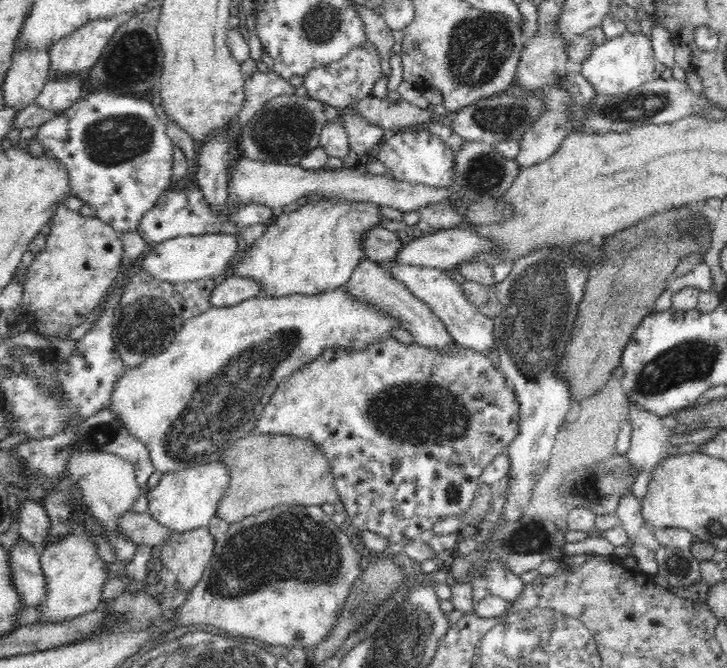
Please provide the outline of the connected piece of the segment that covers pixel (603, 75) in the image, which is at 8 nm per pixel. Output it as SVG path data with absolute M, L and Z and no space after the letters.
M628 31L623 35L613 37L594 48L590 58L582 63L581 74L598 96L629 94L649 80L656 78L654 52L650 41L649 35L632 34Z

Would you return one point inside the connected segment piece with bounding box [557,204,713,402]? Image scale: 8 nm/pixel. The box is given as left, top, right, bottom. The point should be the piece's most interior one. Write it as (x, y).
(638, 263)

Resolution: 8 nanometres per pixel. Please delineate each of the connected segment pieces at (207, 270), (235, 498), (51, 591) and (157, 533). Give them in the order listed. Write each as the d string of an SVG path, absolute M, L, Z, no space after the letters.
M200 234L200 236L174 236L168 240L162 240L156 246L150 246L142 256L142 269L150 273L150 275L166 282L192 282L193 280L202 280L204 277L213 277L217 281L223 278L222 273L227 272L230 264L234 262L236 256L236 237L231 235L219 234Z
M254 428L216 461L224 463L230 471L230 482L216 506L216 517L228 524L279 504L310 506L338 502L328 459L310 441L290 435L266 435Z
M81 529L70 538L41 550L39 558L47 590L45 600L38 606L42 618L36 624L58 624L83 616L96 610L103 602L100 594L107 582L108 570L96 553L92 540Z
M147 510L143 513L126 513L119 520L119 528L132 543L152 547L166 545L173 533L168 527L156 521Z

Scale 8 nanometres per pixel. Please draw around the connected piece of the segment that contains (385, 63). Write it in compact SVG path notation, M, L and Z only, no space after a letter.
M360 4L355 5L360 12L360 19L364 23L364 32L366 32L367 40L376 47L378 56L380 56L382 71L390 75L392 72L390 59L393 56L391 48L395 43L392 29L385 22L383 16L376 14L374 10Z

